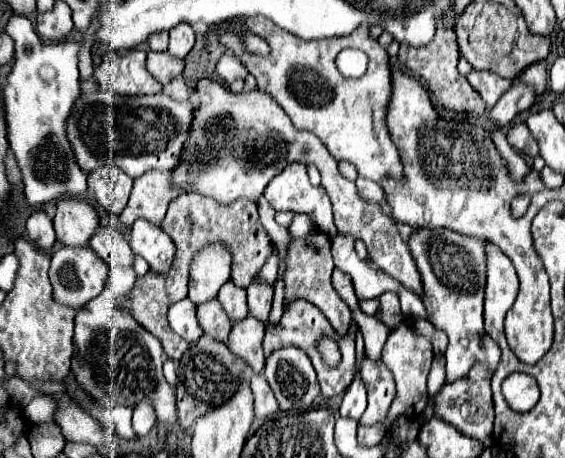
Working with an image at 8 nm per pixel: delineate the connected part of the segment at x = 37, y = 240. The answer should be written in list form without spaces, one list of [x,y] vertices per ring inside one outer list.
[[[43,210],[33,212],[33,214],[27,218],[27,234],[29,234],[29,240],[31,240],[37,248],[41,248],[41,250],[45,250],[45,252],[49,252],[49,250],[53,248],[53,244],[55,244],[53,222],[51,222],[51,218],[49,218]]]

